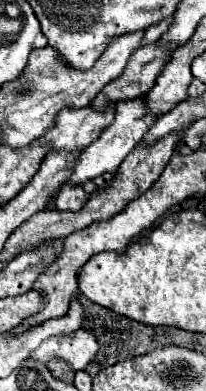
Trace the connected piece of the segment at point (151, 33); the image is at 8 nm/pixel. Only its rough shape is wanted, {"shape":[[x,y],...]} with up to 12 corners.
{"shape":[[166,18],[160,24],[150,26],[146,30],[144,44],[156,42],[168,28],[172,26],[174,18]]}

